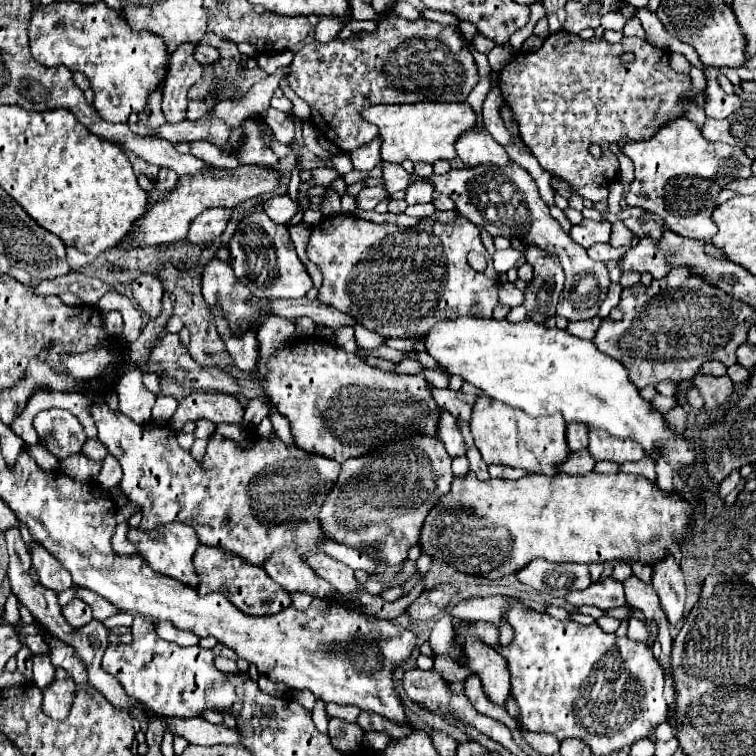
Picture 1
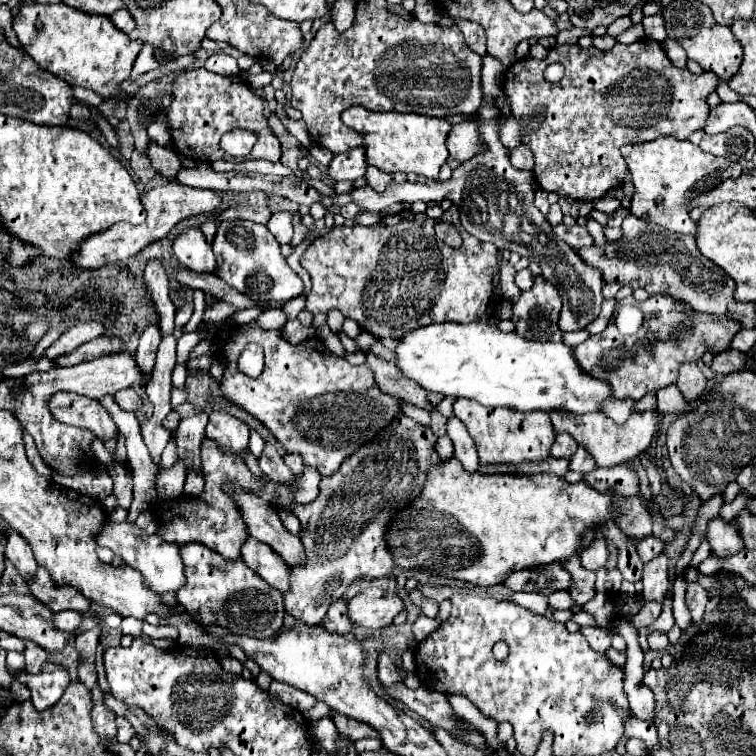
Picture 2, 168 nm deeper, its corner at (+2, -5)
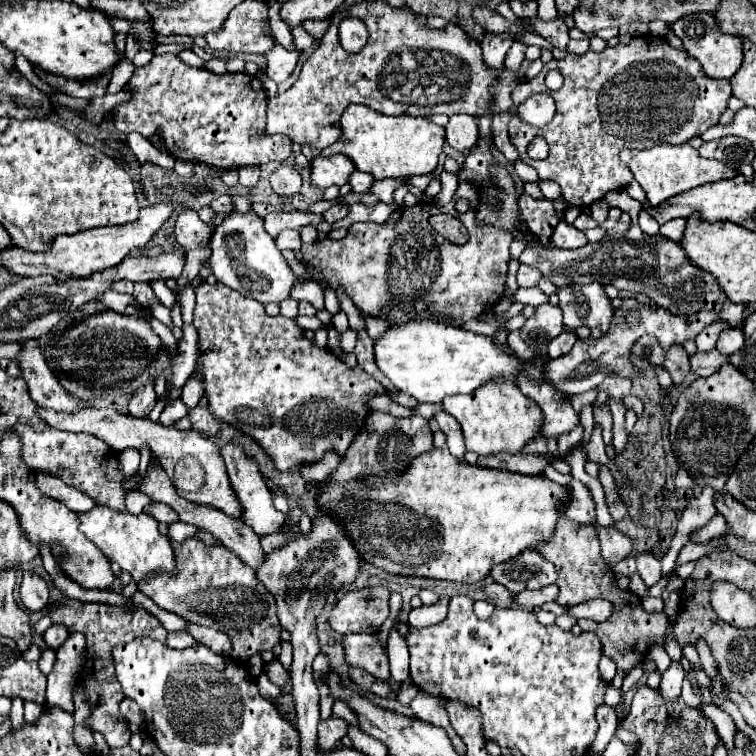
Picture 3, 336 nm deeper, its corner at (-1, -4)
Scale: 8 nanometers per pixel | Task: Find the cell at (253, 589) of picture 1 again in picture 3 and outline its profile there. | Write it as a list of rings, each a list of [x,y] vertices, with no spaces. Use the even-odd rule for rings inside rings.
[[[198,538],[172,542],[176,570],[156,572],[138,582],[138,590],[146,594],[158,608],[168,610],[186,622],[216,628],[232,640],[232,658],[238,662],[248,660],[252,654],[272,650],[280,642],[280,622],[272,594],[256,578],[250,566],[244,566],[232,550],[208,546]]]

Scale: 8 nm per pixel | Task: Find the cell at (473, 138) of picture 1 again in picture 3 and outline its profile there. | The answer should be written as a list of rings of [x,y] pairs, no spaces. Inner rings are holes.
[[[464,114],[452,116],[446,124],[446,142],[460,152],[472,148],[478,142],[476,118],[468,118]]]

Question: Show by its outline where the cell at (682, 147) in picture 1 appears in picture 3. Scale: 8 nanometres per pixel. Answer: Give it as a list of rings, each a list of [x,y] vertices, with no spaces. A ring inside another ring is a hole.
[[[680,144],[680,146],[654,146],[650,150],[622,150],[620,152],[622,162],[632,170],[634,178],[638,180],[638,184],[642,186],[646,200],[652,206],[658,206],[660,202],[668,200],[670,196],[676,196],[684,190],[708,184],[708,182],[718,182],[718,180],[726,180],[726,178],[734,178],[734,170],[724,166],[722,162],[716,160],[704,160],[700,158],[698,150],[694,150],[688,144]]]

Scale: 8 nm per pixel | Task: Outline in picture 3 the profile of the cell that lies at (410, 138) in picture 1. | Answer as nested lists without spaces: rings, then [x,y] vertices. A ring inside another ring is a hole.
[[[348,106],[340,120],[342,136],[338,142],[322,150],[322,156],[344,154],[348,156],[356,170],[372,174],[376,180],[384,178],[408,178],[418,174],[434,172],[438,166],[438,156],[444,146],[444,128],[428,122],[426,118],[408,116],[384,116],[376,114],[366,106]]]

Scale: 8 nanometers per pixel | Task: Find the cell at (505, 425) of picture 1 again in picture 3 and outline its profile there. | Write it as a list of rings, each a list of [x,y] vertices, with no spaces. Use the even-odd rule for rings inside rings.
[[[492,378],[472,394],[448,396],[442,400],[442,406],[460,422],[466,448],[482,456],[496,452],[518,454],[522,446],[526,446],[528,440],[538,436],[540,432],[540,408],[536,406],[536,402],[524,396],[516,384],[504,378]]]

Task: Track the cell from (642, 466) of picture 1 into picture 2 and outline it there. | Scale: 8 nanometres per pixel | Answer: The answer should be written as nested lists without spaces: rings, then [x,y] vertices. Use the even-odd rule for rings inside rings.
[[[623,465],[623,467],[597,467],[591,473],[585,473],[583,477],[591,487],[599,491],[615,491],[615,495],[623,497],[633,497],[639,495],[639,475],[633,467]]]

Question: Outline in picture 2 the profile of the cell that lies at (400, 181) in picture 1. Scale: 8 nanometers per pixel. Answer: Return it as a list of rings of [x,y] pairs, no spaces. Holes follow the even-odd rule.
[[[373,165],[367,167],[365,177],[367,177],[367,181],[369,181],[369,187],[371,187],[373,191],[377,191],[377,193],[383,193],[383,191],[387,189],[387,185],[393,181],[393,175],[389,175],[389,173],[373,167]]]

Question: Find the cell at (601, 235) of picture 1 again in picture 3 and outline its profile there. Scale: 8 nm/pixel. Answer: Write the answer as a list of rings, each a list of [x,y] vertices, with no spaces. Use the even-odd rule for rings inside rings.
[[[560,222],[556,228],[554,228],[554,234],[550,238],[550,244],[554,248],[566,248],[566,250],[576,250],[576,248],[582,248],[588,244],[586,236],[576,230],[572,224],[568,222]]]

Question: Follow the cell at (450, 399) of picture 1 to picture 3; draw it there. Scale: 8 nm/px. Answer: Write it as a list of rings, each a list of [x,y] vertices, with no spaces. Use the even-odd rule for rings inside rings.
[[[358,332],[358,342],[356,342],[356,348],[354,348],[354,354],[358,358],[358,364],[372,376],[376,378],[386,390],[394,392],[396,388],[388,382],[388,378],[384,378],[384,374],[380,374],[380,370],[376,370],[376,362],[372,358],[372,338],[368,336],[368,332]]]

